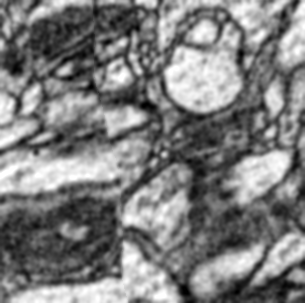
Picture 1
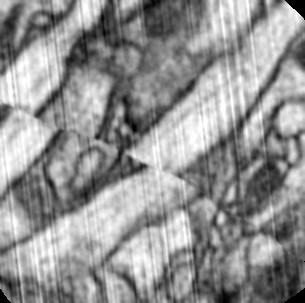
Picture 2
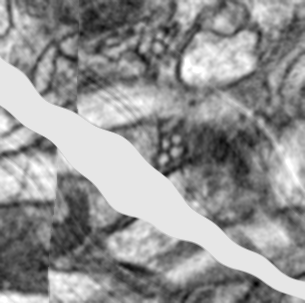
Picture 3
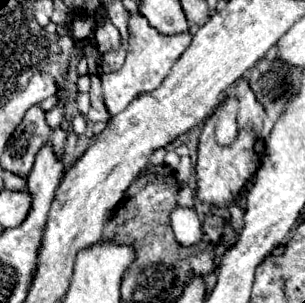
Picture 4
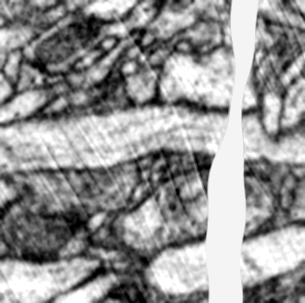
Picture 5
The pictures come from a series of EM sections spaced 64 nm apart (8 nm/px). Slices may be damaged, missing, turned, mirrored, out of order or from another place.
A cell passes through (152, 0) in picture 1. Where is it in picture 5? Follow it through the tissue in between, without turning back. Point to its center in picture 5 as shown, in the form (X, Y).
(110, 7)

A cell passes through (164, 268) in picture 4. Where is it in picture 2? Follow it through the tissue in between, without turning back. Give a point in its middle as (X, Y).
(161, 27)

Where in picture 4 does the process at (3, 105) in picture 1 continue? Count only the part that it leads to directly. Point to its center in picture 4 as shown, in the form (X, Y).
(12, 208)

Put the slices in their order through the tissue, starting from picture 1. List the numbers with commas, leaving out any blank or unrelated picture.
1, 3, 5, 2, 4

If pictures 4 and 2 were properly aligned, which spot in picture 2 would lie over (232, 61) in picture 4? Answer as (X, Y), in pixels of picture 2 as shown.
(68, 230)

